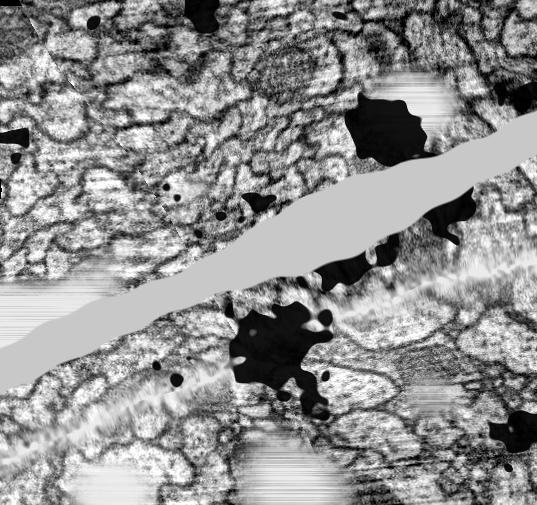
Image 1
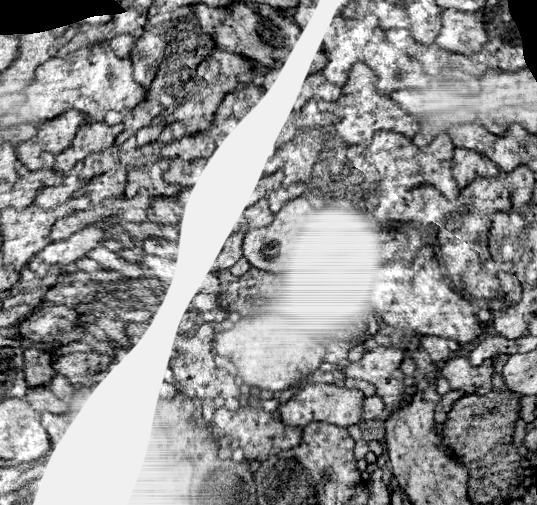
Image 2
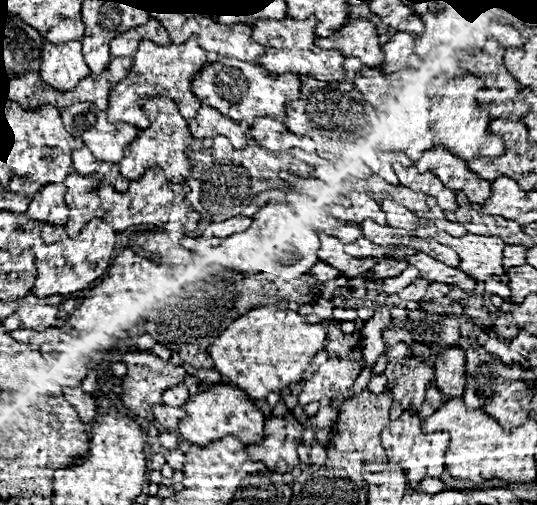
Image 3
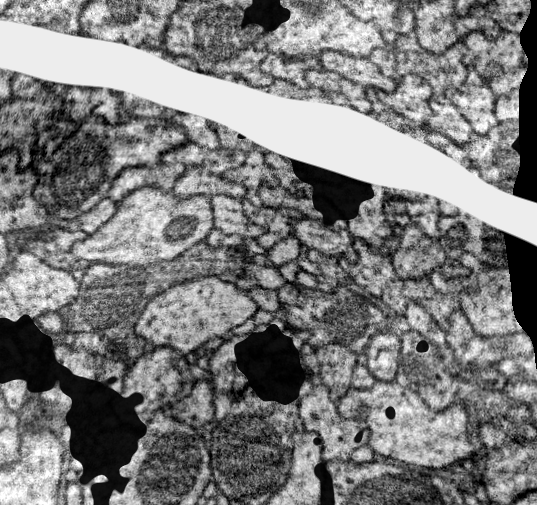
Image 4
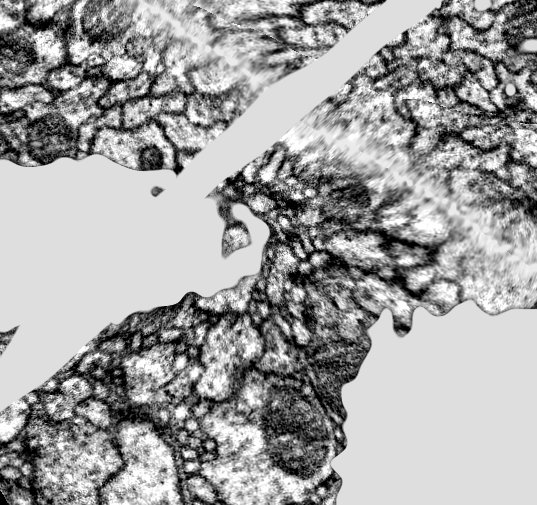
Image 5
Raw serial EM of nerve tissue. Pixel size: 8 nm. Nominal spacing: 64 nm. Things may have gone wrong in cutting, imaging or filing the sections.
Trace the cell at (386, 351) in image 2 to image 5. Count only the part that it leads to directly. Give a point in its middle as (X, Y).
(147, 372)

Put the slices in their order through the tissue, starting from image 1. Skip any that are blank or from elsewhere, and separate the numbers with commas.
1, 4, 5, 3, 2

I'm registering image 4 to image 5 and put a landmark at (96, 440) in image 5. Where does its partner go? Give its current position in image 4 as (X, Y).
(2, 418)

